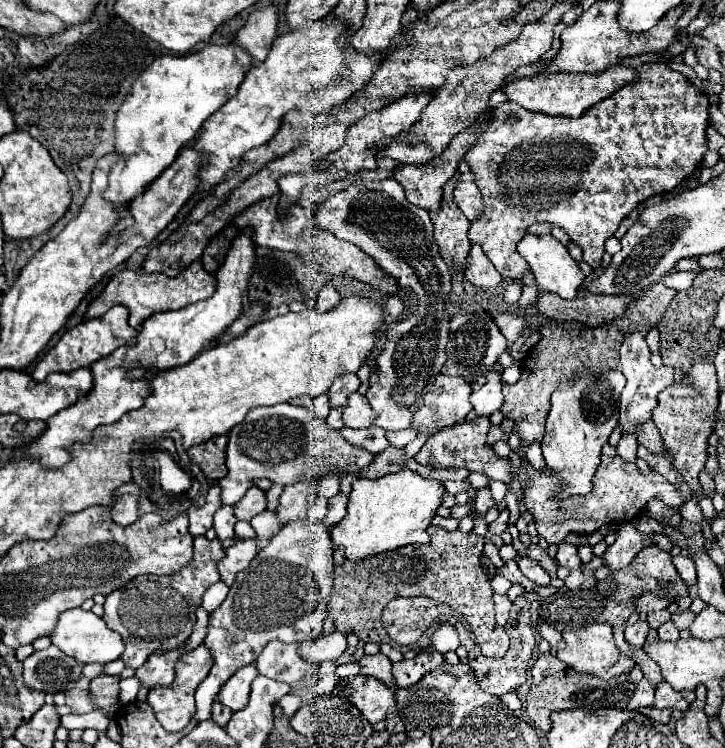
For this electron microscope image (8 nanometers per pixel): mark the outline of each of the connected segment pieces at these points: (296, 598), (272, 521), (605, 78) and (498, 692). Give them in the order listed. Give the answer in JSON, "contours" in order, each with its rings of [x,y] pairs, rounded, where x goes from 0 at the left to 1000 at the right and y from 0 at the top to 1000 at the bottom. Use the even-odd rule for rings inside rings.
{"contours":[[[[414,693],[397,698],[345,751],[342,762],[326,767],[312,802],[292,818],[284,866],[295,877],[295,893],[273,917],[273,955],[259,979],[279,963],[292,960],[292,941],[306,914],[331,893],[348,888],[372,856],[419,858],[444,848],[450,807],[458,789],[458,725],[441,695]]],[[[366,682],[350,690],[345,699],[353,711],[354,721],[364,726],[371,723],[381,710],[385,710],[386,703],[383,697],[383,691],[379,690],[378,684]]],[[[841,88],[823,100],[797,96],[756,96],[756,99],[739,99],[731,104],[712,104],[695,112],[692,123],[701,128],[703,136],[712,136],[714,142],[731,150],[800,158],[811,144],[844,128],[855,115],[872,110],[874,104],[877,104],[877,96],[861,88]]],[[[657,861],[651,869],[659,869],[659,882],[648,882],[646,888],[651,890],[662,920],[673,928],[681,930],[695,930],[701,925],[709,925],[714,917],[726,912],[726,896],[731,890],[734,869],[737,864],[728,864],[728,874],[712,874],[706,864],[701,866],[698,877],[692,880],[673,880],[662,872],[662,864]]]]}

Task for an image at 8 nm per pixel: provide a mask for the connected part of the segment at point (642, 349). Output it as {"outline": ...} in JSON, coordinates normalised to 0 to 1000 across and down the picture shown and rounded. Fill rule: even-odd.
{"outline":[[[872,444],[861,452],[855,463],[855,495],[863,503],[863,516],[855,527],[855,567],[861,578],[874,578],[880,564],[891,564],[899,556],[899,545],[905,543],[908,527],[930,511],[927,491],[902,492],[897,484],[897,468],[891,460],[891,449],[886,444]]]}

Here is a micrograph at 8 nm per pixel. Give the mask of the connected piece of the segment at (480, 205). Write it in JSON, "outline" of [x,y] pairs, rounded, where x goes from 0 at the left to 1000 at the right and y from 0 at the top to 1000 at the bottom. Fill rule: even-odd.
{"outline":[[[632,243],[626,254],[626,270],[648,297],[662,294],[662,289],[668,286],[668,267],[654,243]]]}

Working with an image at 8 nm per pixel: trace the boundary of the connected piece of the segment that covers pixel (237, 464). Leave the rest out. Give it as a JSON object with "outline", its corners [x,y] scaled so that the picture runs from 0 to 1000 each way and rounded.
{"outline":[[[381,540],[372,545],[353,545],[342,551],[342,559],[323,570],[314,580],[312,596],[312,626],[314,634],[301,642],[306,652],[306,671],[326,674],[342,652],[350,650],[350,642],[372,639],[378,647],[394,650],[411,644],[419,634],[441,628],[441,623],[458,623],[458,631],[497,631],[510,623],[516,610],[502,599],[480,594],[469,575],[452,572],[450,561],[433,556],[419,543],[406,540]]]}

